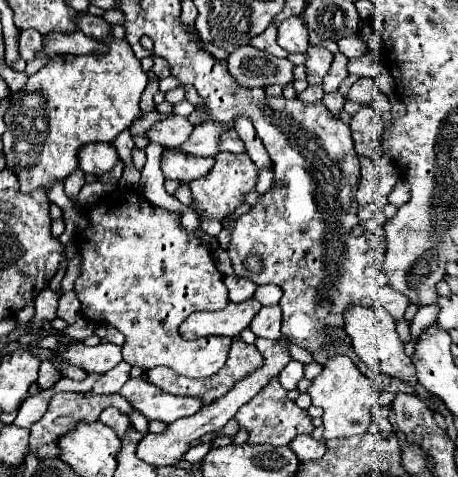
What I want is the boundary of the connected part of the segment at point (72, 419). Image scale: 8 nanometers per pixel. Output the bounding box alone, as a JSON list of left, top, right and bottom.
[28,392,136,460]

